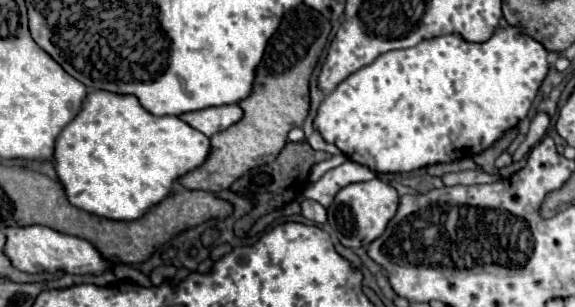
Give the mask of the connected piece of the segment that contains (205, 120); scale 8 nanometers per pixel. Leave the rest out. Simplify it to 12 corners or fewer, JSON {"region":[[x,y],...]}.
{"region":[[238,104],[214,106],[180,118],[214,136],[242,118]]}

